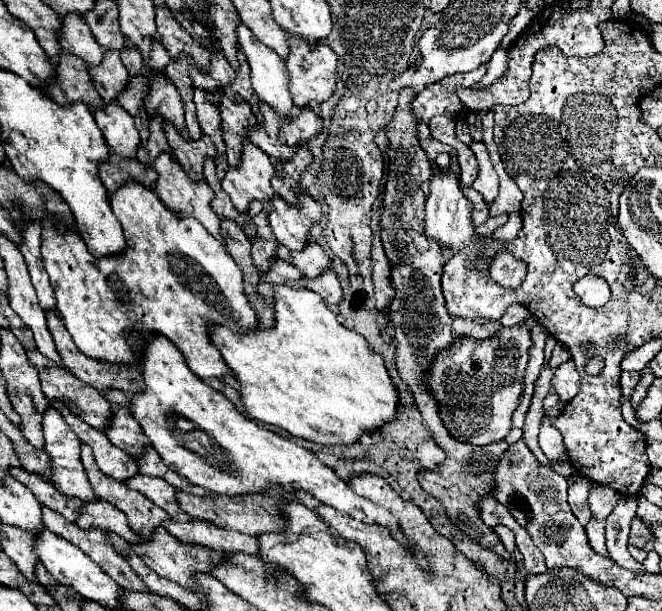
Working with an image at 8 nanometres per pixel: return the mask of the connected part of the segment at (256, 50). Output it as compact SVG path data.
M237 21L235 33L251 67L251 83L255 93L283 117L289 115L293 109L293 101L287 87L289 79L285 71L285 61L273 49L261 45L261 41L253 37L253 31L249 31L243 21Z

